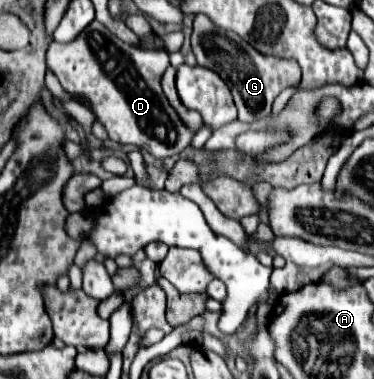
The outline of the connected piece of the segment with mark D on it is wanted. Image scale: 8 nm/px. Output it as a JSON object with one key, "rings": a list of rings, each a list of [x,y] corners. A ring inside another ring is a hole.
{"rings":[[[93,20],[73,42],[69,44],[53,42],[49,46],[47,68],[59,78],[65,92],[83,94],[91,102],[91,108],[95,110],[95,116],[105,126],[109,140],[119,144],[135,144],[155,158],[179,154],[189,146],[193,132],[179,120],[177,112],[171,108],[171,104],[167,102],[161,90],[161,74],[169,68],[169,54],[165,50],[127,44],[121,38],[117,38],[105,24]]]}

